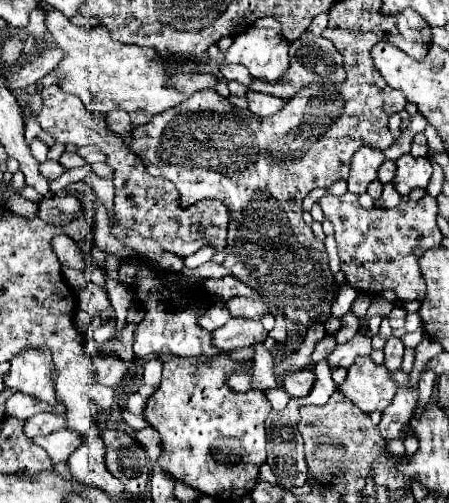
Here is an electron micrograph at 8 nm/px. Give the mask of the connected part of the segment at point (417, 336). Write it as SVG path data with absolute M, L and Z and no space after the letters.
M419 329L412 333L405 333L401 340L407 347L415 348L426 336L423 329Z

